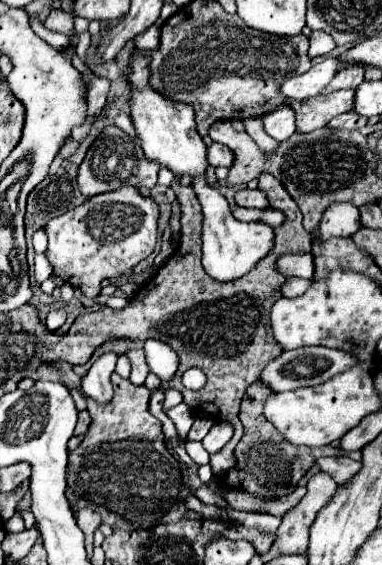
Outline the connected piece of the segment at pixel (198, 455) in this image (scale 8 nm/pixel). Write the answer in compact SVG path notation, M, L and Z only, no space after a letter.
M190 441L185 443L185 449L192 460L198 465L208 464L210 461L210 455L204 449L202 442Z

